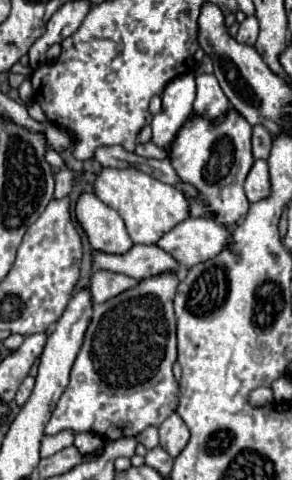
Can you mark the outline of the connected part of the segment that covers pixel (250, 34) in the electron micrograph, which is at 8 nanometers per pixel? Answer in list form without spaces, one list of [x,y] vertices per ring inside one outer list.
[[[246,17],[240,23],[236,41],[238,43],[246,43],[246,45],[254,45],[256,39],[258,39],[258,21],[256,21],[256,17]]]

